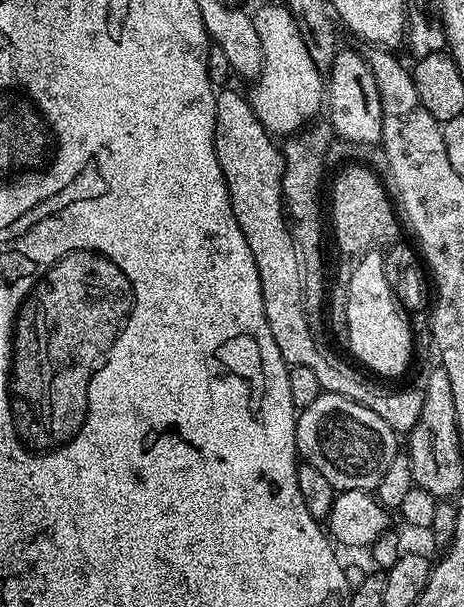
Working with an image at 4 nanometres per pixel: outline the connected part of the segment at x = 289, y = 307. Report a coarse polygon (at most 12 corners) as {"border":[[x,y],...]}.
{"border":[[217,93],[215,155],[255,255],[267,327],[302,365],[408,435],[420,388],[388,393],[317,346],[285,215],[285,154],[250,98]]}

